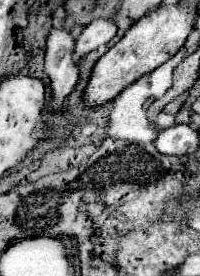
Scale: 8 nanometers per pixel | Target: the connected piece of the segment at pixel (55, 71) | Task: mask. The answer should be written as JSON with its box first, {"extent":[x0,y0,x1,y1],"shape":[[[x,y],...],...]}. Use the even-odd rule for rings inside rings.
{"extent":[44,23,80,111],"shape":[[[64,23],[52,27],[50,31],[44,71],[50,77],[50,87],[54,93],[50,107],[52,111],[56,111],[60,109],[66,95],[74,89],[80,77],[78,61],[74,57],[74,37],[70,33],[70,27],[66,27]]]}

